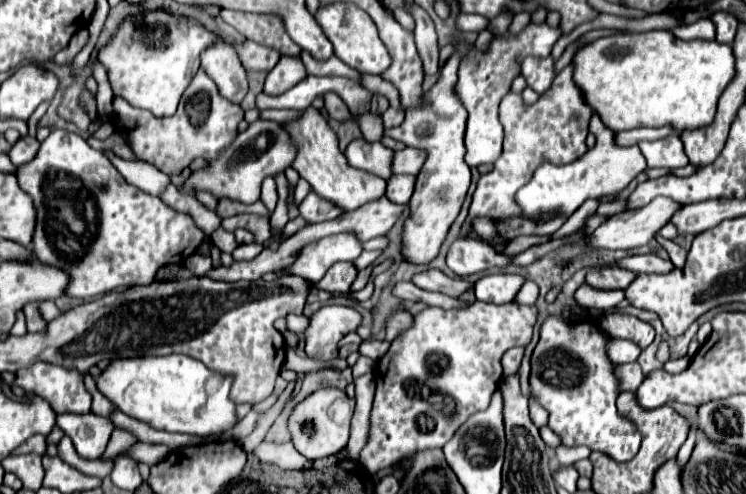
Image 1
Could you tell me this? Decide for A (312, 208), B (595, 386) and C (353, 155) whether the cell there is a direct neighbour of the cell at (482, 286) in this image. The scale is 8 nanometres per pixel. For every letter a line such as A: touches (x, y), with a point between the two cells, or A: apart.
A: apart
B: apart
C: apart

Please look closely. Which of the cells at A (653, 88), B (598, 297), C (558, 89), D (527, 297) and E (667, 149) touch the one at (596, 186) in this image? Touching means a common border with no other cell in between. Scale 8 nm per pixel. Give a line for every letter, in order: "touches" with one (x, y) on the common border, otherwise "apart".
A: touches (607, 126)
B: apart
C: touches (533, 175)
D: apart
E: touches (643, 155)

